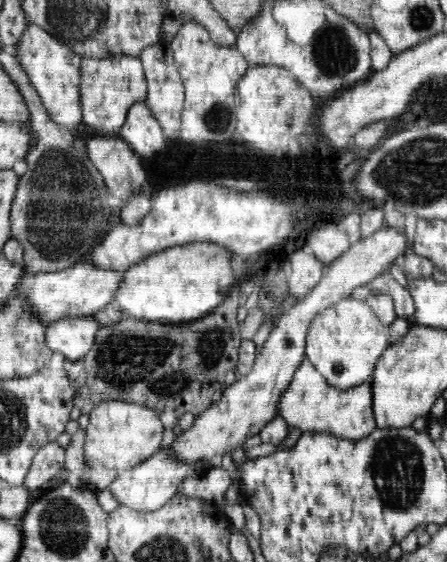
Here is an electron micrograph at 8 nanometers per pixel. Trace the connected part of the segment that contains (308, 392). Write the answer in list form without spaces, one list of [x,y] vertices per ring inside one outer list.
[[[305,356],[294,372],[293,378],[282,392],[276,409],[288,426],[299,428],[301,432],[324,432],[345,440],[359,440],[369,436],[376,429],[372,409],[372,376],[349,390],[338,390],[327,384],[325,377]]]

